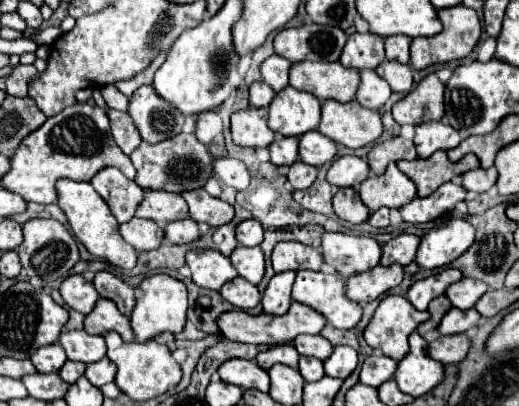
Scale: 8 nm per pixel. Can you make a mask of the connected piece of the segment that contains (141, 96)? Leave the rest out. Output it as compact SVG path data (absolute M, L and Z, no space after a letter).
M141 86L133 92L129 100L129 116L141 138L149 144L177 136L185 122L185 116L173 104L167 104L153 86Z

